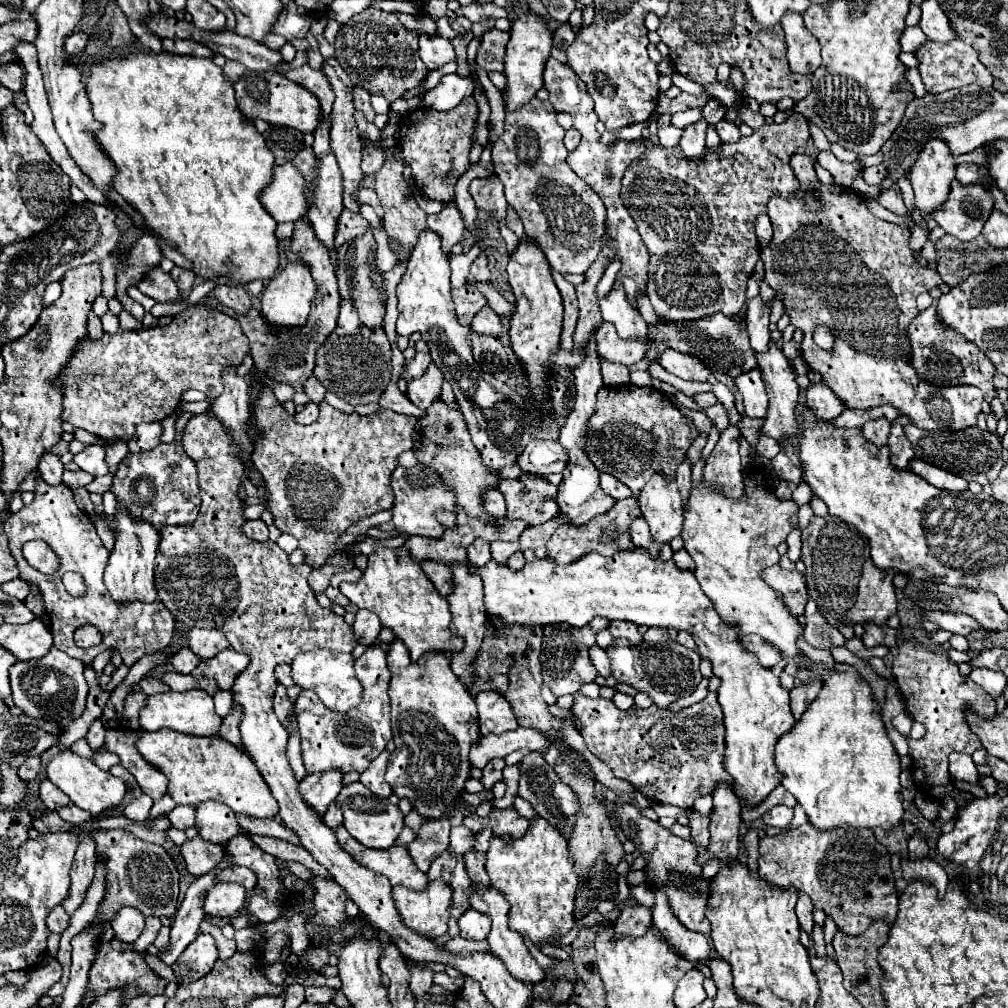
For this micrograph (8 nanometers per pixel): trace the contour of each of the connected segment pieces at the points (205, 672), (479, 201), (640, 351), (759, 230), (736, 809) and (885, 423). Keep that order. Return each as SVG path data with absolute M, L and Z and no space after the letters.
M224 649L216 657L208 661L200 661L200 665L192 671L192 677L204 679L214 677L220 689L232 689L236 675L240 675L248 665L248 657L244 653L236 653L234 649Z
M496 175L484 177L484 179L474 179L468 187L472 199L476 201L478 211L486 211L492 217L498 217L502 221L506 217L508 201L504 199L504 185Z
M602 323L596 331L596 349L602 359L630 367L644 357L648 343L636 343L636 339L620 339L612 323Z
M761 213L756 218L756 236L760 247L765 247L772 240L773 229L770 219L766 213Z
M716 783L712 791L714 807L710 813L710 847L698 847L698 861L704 865L710 857L724 861L738 857L738 827L740 827L740 801L732 795L728 783Z
M876 419L876 421L868 421L864 427L862 427L862 433L864 433L864 439L874 443L876 447L884 447L886 441L888 441L888 435L890 435L890 421L888 419Z

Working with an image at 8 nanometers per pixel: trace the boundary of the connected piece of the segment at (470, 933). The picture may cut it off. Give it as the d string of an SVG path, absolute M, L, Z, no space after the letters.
M468 909L458 919L458 925L460 925L460 937L470 939L470 941L484 941L488 937L488 931L490 931L488 915L474 911L474 909Z

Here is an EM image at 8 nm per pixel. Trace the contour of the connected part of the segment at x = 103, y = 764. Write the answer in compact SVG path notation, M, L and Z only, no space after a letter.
M102 747L100 751L96 751L93 761L98 763L100 769L106 769L106 771L110 771L112 765L118 765L118 763L120 763L119 757L116 757L116 755L110 753L110 751L106 751L106 747Z

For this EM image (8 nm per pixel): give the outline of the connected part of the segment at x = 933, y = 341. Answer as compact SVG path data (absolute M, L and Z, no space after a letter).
M936 301L910 323L908 339L910 339L912 365L922 381L936 387L976 385L984 393L984 401L992 403L992 399L996 397L996 389L992 385L992 375L994 375L992 361L974 343L968 343L962 335L956 335L954 331L944 331L936 323Z

